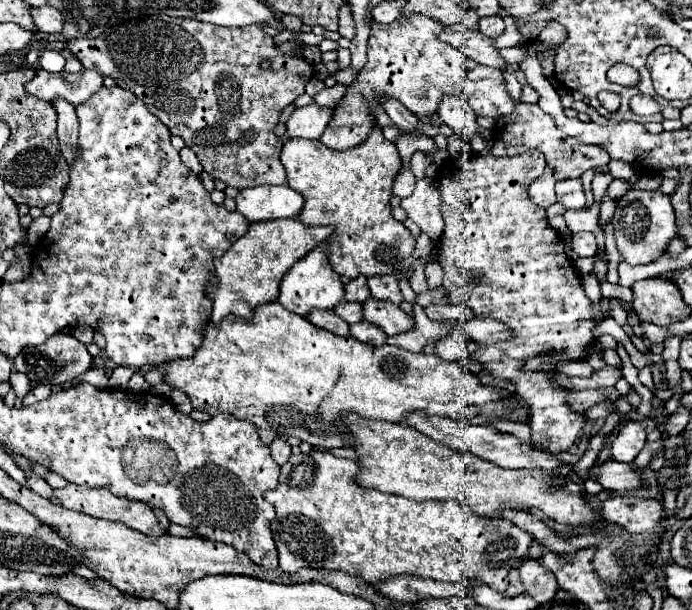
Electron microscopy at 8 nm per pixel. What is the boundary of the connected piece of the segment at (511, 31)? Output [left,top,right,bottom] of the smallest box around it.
[493,9,523,49]

